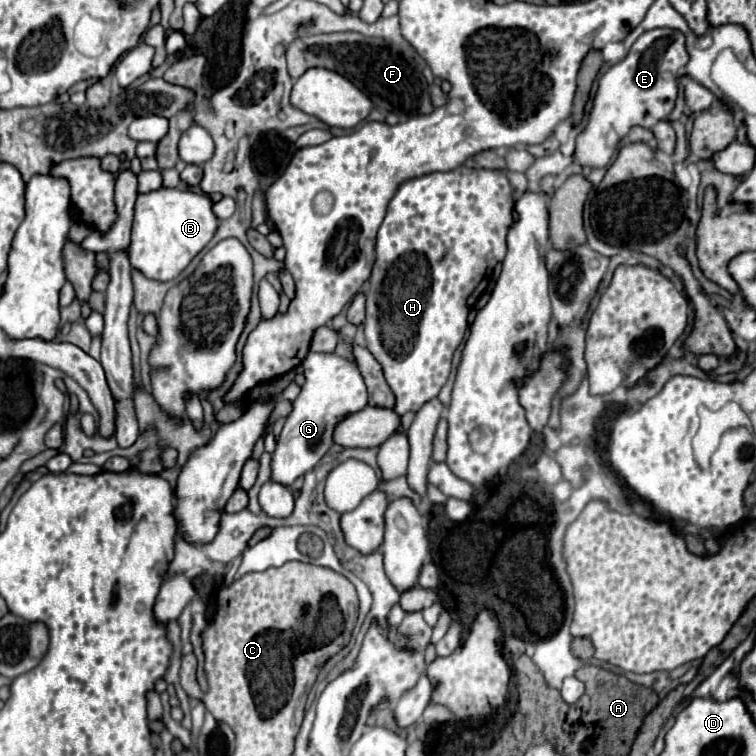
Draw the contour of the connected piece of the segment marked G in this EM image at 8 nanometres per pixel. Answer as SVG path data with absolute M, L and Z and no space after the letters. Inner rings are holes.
M309 352L307 358L303 360L303 374L307 380L301 388L301 394L293 402L293 412L287 416L283 432L277 440L277 454L273 452L271 458L271 480L285 486L291 486L299 476L315 468L315 464L323 458L323 454L333 446L333 430L329 430L329 406L337 418L367 406L365 382L355 362L349 362L335 354ZM329 364L337 364L331 384L329 384Z

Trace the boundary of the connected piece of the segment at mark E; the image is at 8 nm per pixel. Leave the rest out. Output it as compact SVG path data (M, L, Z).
M655 28L641 34L631 46L629 54L611 66L599 80L599 90L593 100L589 124L577 136L575 160L581 166L599 168L607 166L619 148L619 142L627 136L633 126L653 128L665 120L675 108L679 90L679 76L689 62L685 46L685 34L671 28Z

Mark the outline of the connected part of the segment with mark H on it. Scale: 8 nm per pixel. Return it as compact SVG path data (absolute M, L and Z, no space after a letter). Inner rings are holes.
M459 166L449 172L431 172L403 182L387 204L387 214L375 238L375 266L367 294L365 340L367 350L383 366L397 404L395 412L417 412L425 402L437 398L449 378L453 352L463 342L467 316L487 290L497 262L507 252L507 230L513 222L513 190L501 170L475 170Z

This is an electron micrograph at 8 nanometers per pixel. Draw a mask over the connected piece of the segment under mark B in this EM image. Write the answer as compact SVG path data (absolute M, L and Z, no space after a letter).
M159 188L149 194L139 194L129 246L131 266L153 280L165 282L177 278L189 266L189 262L209 244L217 230L219 220L211 208L211 196L179 188Z

